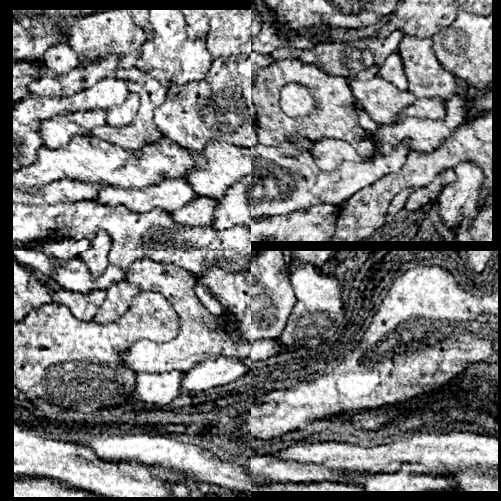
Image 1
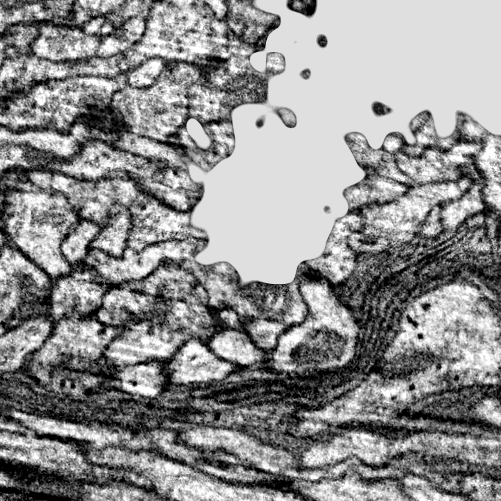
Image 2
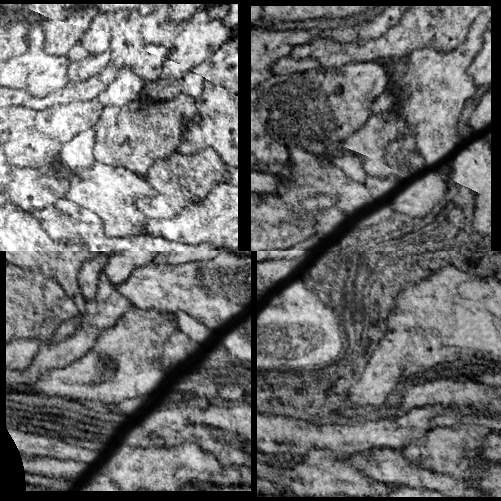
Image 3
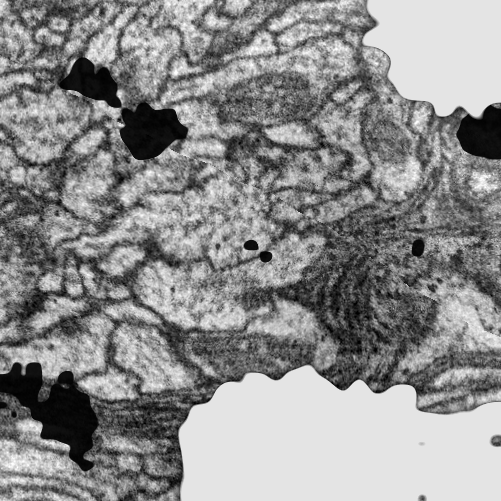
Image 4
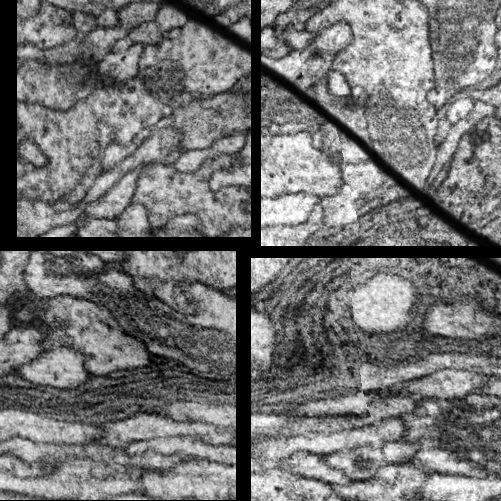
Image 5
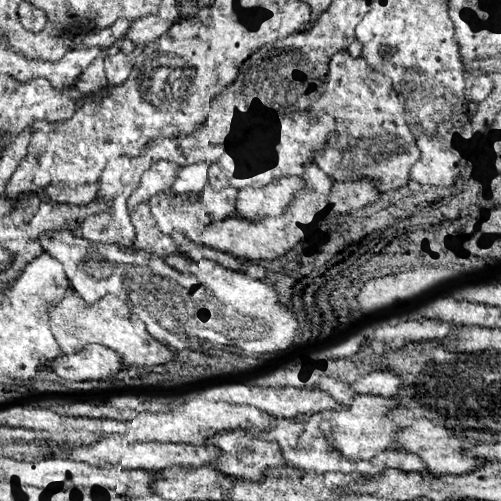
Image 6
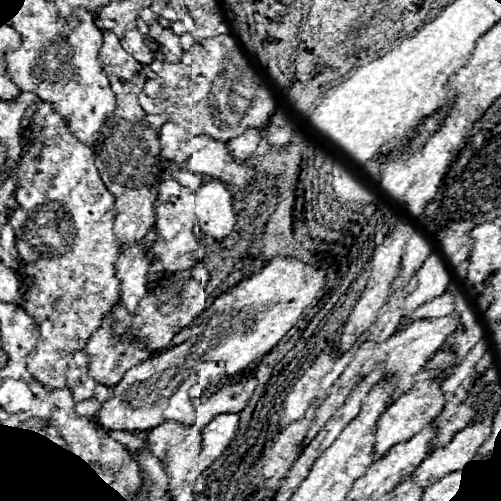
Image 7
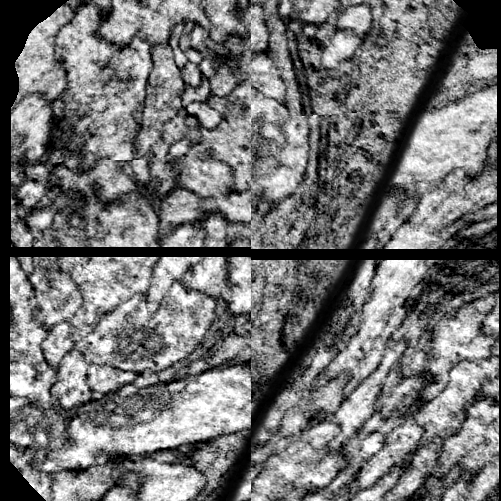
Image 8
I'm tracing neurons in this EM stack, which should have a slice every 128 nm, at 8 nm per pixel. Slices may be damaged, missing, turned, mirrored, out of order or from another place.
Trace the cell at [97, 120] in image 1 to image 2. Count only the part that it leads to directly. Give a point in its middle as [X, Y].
[58, 104]

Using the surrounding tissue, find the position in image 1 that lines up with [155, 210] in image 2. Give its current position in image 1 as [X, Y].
[141, 231]

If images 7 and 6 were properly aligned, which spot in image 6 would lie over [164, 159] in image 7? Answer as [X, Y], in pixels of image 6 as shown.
[286, 120]

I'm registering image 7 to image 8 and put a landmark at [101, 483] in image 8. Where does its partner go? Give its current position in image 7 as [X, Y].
[123, 478]

